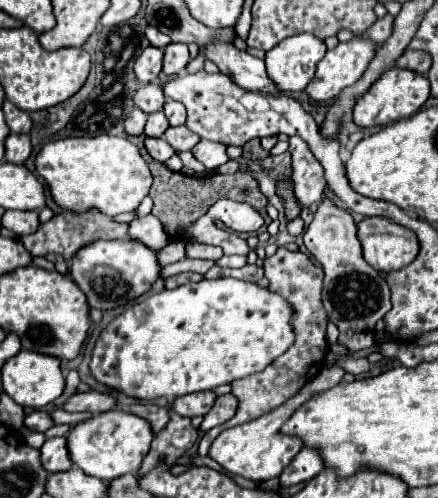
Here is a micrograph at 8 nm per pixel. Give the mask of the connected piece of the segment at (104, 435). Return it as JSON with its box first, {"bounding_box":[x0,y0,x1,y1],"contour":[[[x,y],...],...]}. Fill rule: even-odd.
{"bounding_box":[68,409,154,481],"contour":[[[118,409],[94,415],[92,419],[78,423],[68,433],[68,451],[74,465],[84,469],[84,473],[98,477],[102,481],[114,481],[126,473],[136,473],[140,469],[144,457],[148,455],[154,431],[148,421],[138,415],[122,413]]]}

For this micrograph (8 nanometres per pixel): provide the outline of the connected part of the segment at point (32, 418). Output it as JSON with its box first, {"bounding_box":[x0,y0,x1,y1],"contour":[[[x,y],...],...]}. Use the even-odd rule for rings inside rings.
{"bounding_box":[26,411,54,433],"contour":[[[34,411],[34,413],[26,415],[26,427],[46,433],[50,427],[54,427],[54,421],[46,411]]]}

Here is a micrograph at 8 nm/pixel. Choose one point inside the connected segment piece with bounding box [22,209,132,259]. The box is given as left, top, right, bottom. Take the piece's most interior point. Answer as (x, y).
(65, 234)

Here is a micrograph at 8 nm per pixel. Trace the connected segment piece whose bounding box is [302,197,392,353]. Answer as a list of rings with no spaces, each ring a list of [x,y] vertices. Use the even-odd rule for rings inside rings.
[[[324,197],[322,205],[314,213],[314,221],[306,227],[302,237],[306,249],[324,269],[322,301],[328,319],[340,329],[338,343],[344,345],[348,353],[370,349],[376,343],[376,321],[380,321],[392,307],[390,289],[384,273],[376,271],[364,261],[352,215]]]

